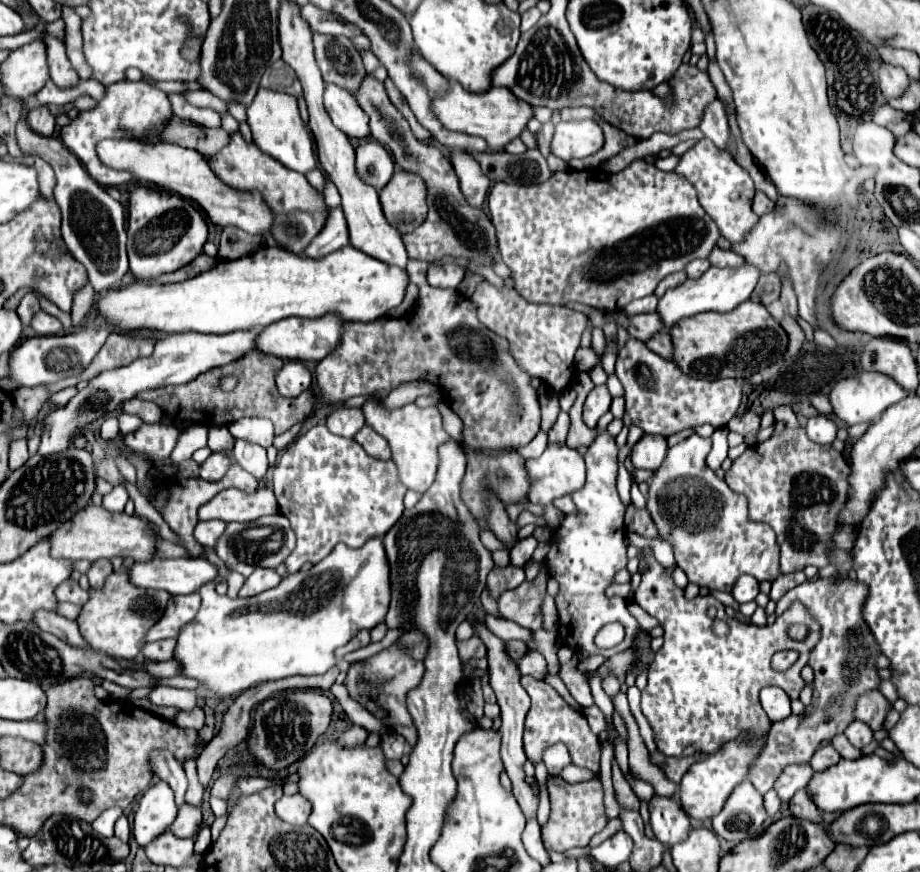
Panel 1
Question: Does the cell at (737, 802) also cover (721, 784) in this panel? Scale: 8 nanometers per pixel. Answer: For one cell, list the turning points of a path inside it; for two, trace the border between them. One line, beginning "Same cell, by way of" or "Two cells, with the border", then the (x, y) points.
Two cells, with the border (710, 821), (721, 812), (729, 794), (732, 794), (732, 791), (741, 782), (746, 780)

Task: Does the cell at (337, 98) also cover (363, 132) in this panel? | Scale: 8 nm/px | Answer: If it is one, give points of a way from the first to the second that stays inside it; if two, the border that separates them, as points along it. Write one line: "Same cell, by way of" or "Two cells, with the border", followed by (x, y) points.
Same cell, by way of (341, 112)

